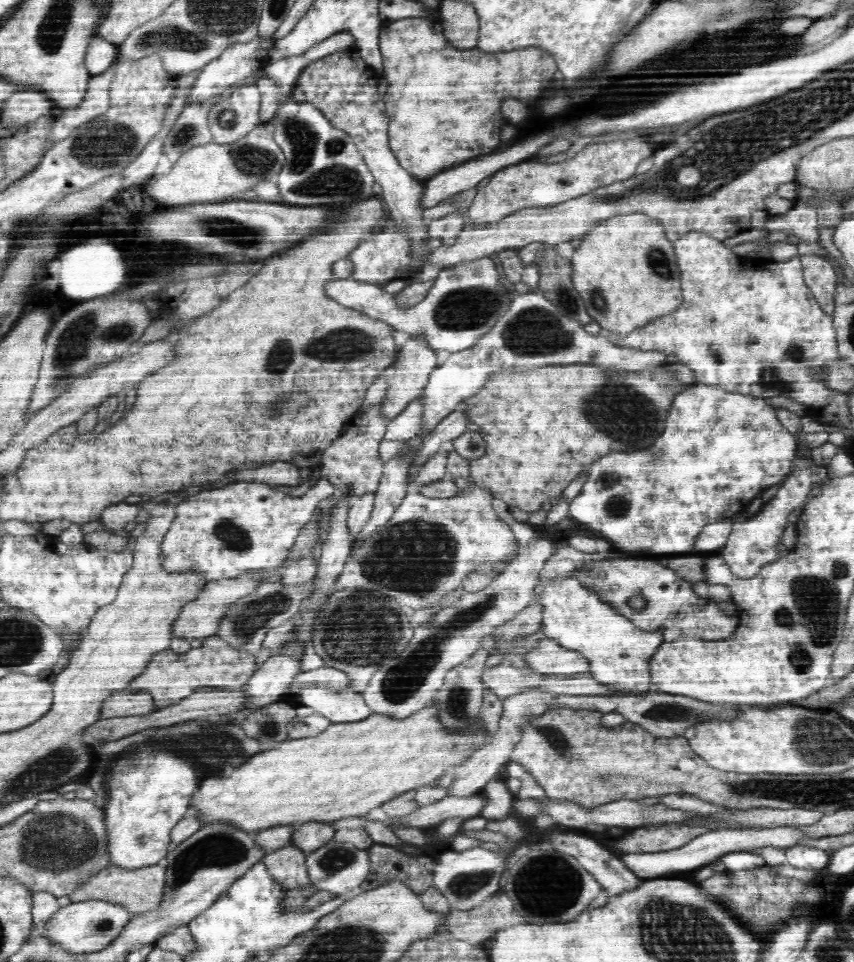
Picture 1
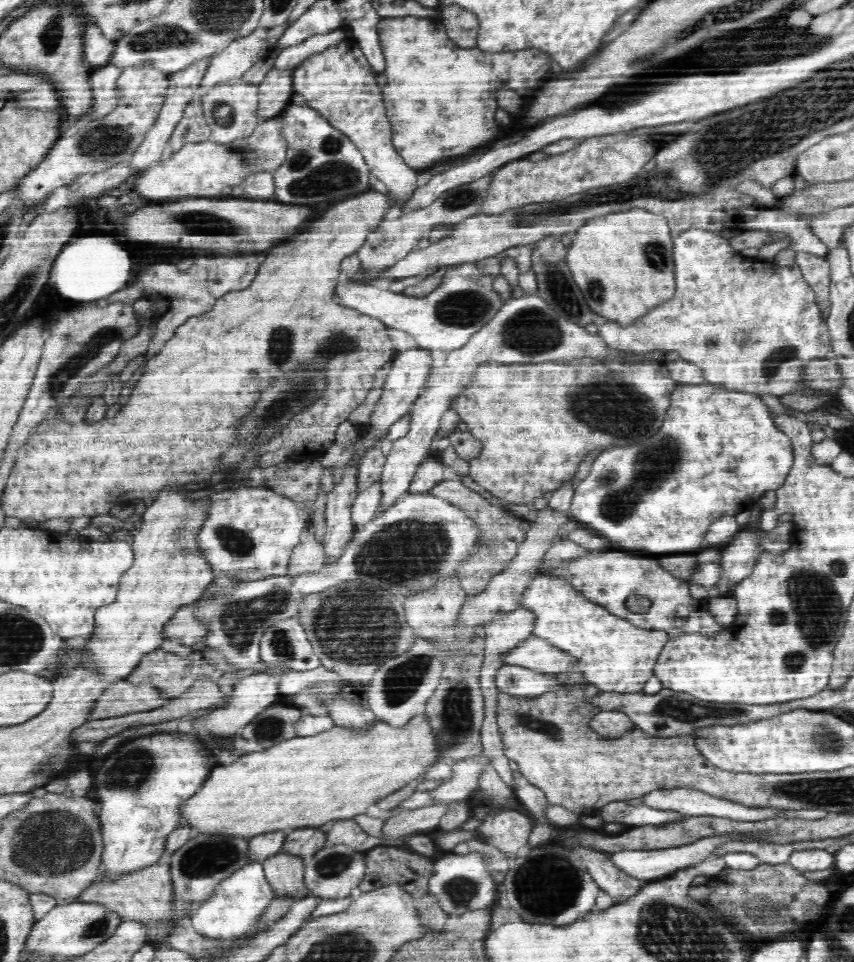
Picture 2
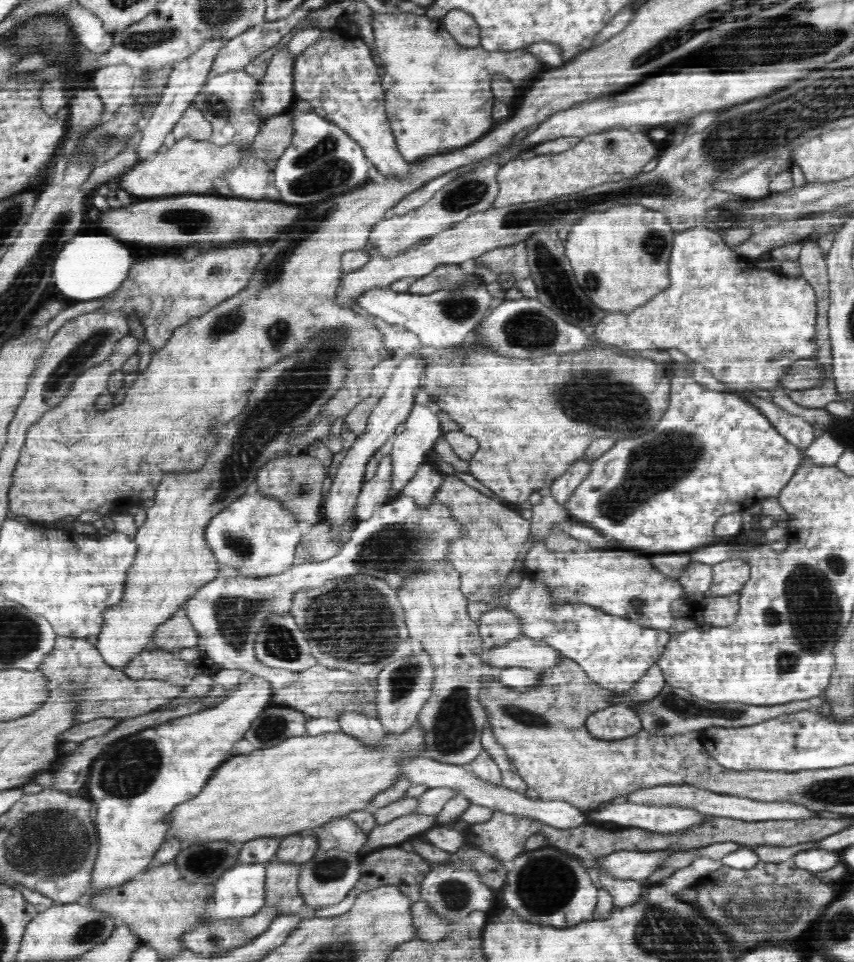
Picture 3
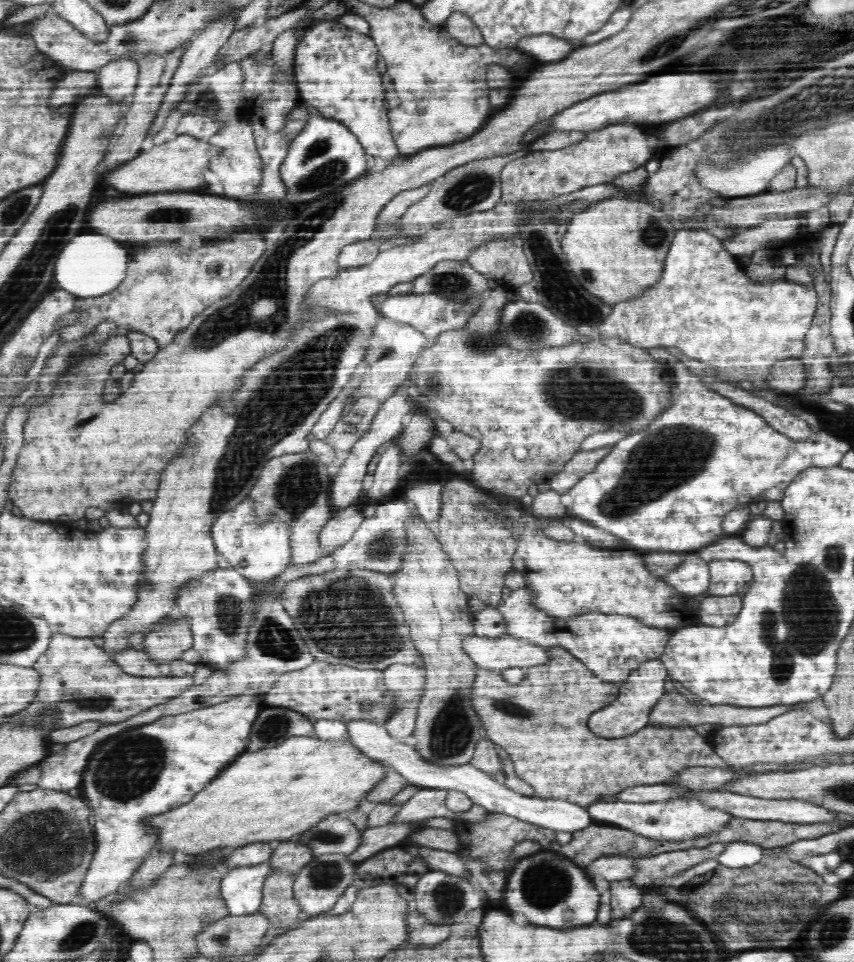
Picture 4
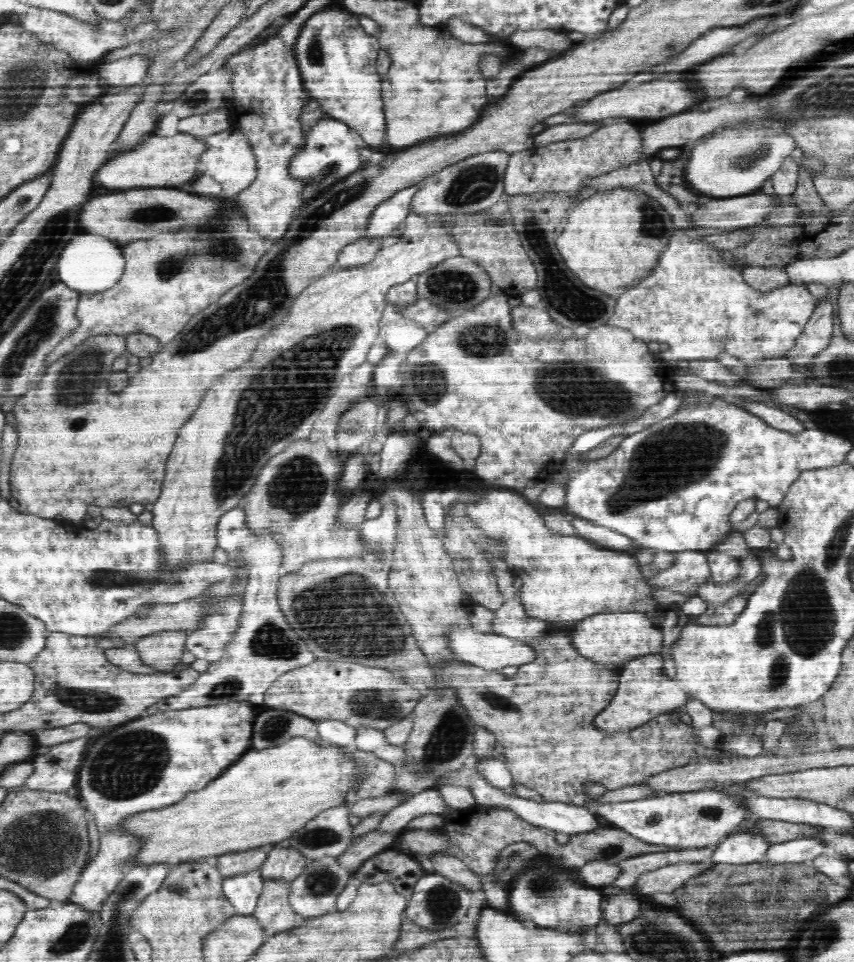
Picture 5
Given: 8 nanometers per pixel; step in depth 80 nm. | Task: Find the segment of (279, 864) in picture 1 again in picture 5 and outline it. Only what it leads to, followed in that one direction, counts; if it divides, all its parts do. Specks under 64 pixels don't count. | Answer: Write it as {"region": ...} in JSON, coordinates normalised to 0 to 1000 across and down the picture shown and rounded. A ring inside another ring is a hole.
{"region":[[[311,914],[302,940],[295,951],[309,967],[311,974],[324,972],[347,963],[347,947],[340,942],[337,931],[340,917],[330,914]]]}

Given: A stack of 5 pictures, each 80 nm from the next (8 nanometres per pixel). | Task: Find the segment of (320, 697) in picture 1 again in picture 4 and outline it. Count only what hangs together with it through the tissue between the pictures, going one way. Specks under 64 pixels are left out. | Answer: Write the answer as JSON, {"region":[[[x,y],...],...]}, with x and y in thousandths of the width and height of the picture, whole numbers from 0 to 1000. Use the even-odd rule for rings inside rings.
{"region":[[[419,748],[417,752],[404,753],[407,758],[410,772],[434,790],[447,791],[466,802],[479,817],[492,817],[495,820],[520,820],[541,823],[550,830],[554,836],[567,839],[573,844],[588,844],[595,848],[603,848],[609,852],[660,865],[674,865],[693,858],[696,854],[686,839],[670,836],[667,832],[636,831],[630,826],[618,827],[607,825],[594,819],[588,813],[578,811],[571,805],[555,798],[550,793],[535,797],[513,797],[495,792],[491,782],[473,772],[465,771],[447,753],[433,752],[431,748]]]}

